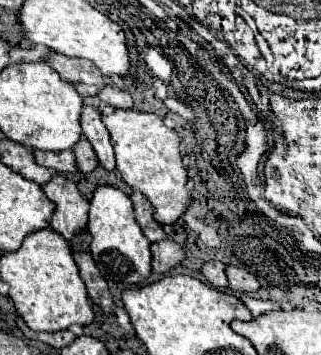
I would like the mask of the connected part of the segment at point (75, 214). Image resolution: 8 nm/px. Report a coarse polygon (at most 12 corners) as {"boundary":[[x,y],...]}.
{"boundary":[[61,174],[41,184],[67,240],[87,226],[89,200]]}

